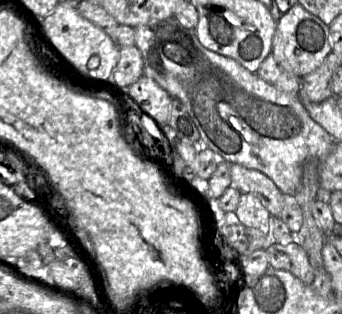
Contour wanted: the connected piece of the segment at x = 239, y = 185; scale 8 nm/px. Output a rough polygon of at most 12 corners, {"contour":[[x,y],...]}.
{"contour":[[229,165],[232,187],[281,217],[282,192],[265,174]]}

